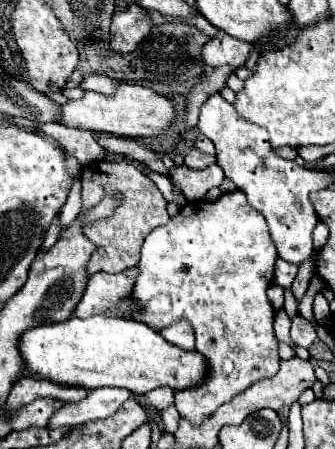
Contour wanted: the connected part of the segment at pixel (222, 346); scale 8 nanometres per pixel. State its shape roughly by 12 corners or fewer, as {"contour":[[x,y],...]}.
{"contour":[[240,191],[144,239],[126,319],[188,321],[192,425],[276,375],[276,247]]}

